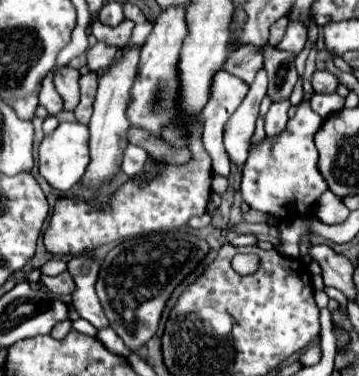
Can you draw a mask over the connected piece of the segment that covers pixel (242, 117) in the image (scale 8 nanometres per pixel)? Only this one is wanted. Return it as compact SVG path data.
M260 70L260 76L256 76L254 84L250 86L244 102L238 106L238 110L230 116L230 120L224 126L224 148L232 164L242 166L248 158L248 140L254 134L254 124L258 118L258 108L266 92L266 72Z

